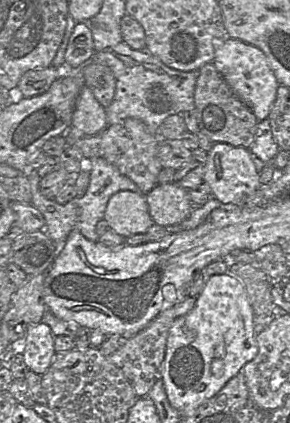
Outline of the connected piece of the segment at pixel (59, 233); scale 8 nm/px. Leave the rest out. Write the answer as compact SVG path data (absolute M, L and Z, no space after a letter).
M100 157L85 160L85 168L90 170L90 181L86 193L82 197L75 197L66 204L59 204L54 199L48 199L40 190L40 177L37 170L32 170L26 176L31 186L31 204L41 212L44 217L44 232L53 241L55 257L62 251L69 233L77 229L85 238L97 242L99 235L96 233L96 224L103 219L106 206L110 197L120 190L130 190L141 193L137 185L118 169Z

